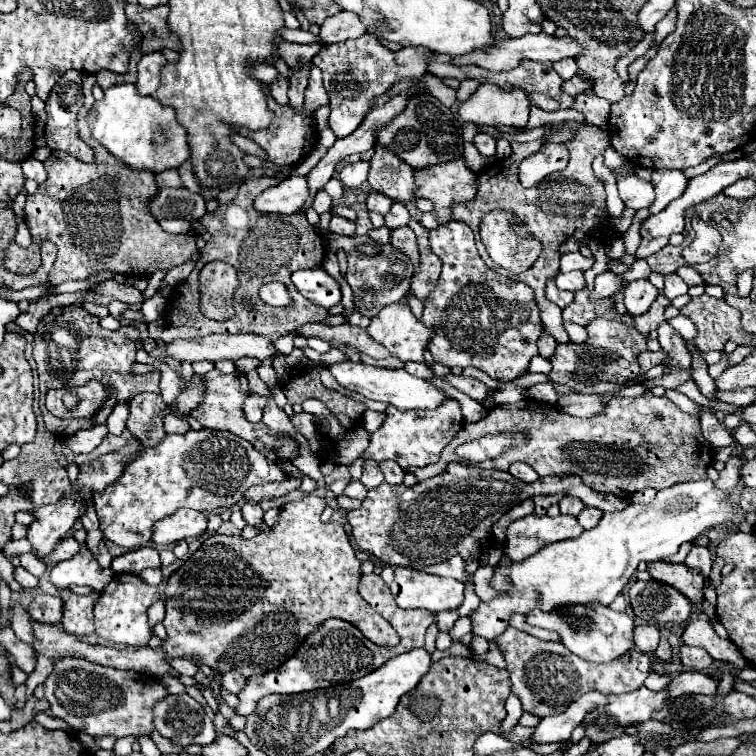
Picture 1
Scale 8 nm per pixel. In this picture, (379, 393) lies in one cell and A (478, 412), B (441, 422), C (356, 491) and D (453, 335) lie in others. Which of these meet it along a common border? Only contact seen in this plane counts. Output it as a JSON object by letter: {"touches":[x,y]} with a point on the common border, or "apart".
{"A":{"touches":[439,388]},"B":{"touches":[419,409]},"C":"apart","D":"apart"}

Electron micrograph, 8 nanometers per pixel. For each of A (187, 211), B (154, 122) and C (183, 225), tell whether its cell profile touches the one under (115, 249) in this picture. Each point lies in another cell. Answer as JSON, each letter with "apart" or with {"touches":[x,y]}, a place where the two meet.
{"A":{"touches":[150,209]},"B":{"touches":[131,167]},"C":{"touches":[171,232]}}

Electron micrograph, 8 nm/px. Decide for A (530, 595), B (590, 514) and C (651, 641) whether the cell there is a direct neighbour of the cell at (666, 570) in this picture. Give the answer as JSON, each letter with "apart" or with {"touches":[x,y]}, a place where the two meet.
{"A":{"touches":[655,560]},"B":"apart","C":"apart"}

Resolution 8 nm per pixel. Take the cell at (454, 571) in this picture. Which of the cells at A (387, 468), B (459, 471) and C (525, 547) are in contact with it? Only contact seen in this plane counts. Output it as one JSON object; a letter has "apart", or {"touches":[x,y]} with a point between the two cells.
{"A":"apart","B":{"touches":[443,560]},"C":"apart"}

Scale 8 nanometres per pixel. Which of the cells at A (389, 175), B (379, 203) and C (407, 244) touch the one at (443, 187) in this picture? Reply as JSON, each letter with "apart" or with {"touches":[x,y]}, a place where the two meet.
{"A":{"touches":[413,184]},"B":"apart","C":"apart"}

